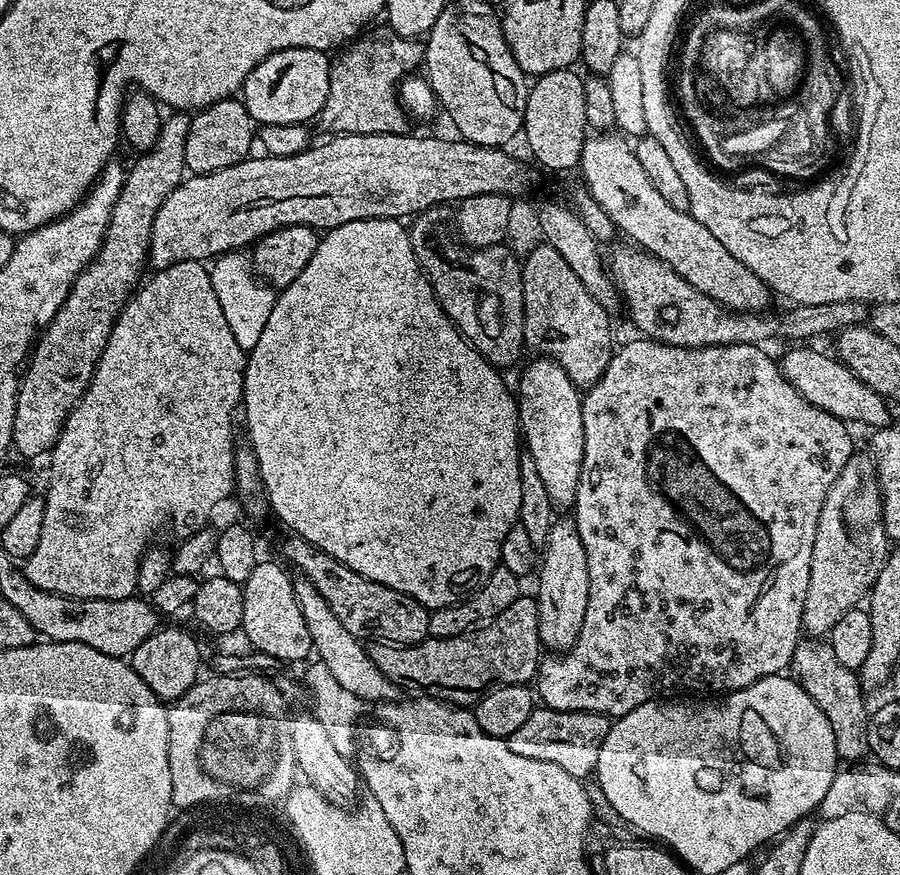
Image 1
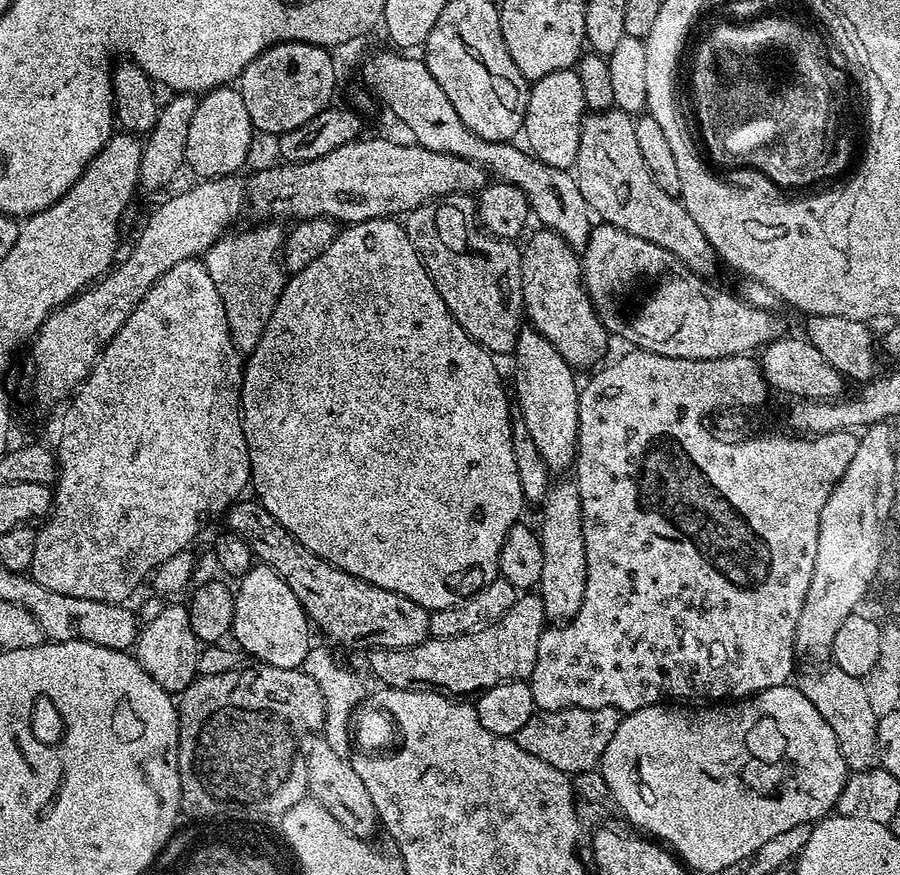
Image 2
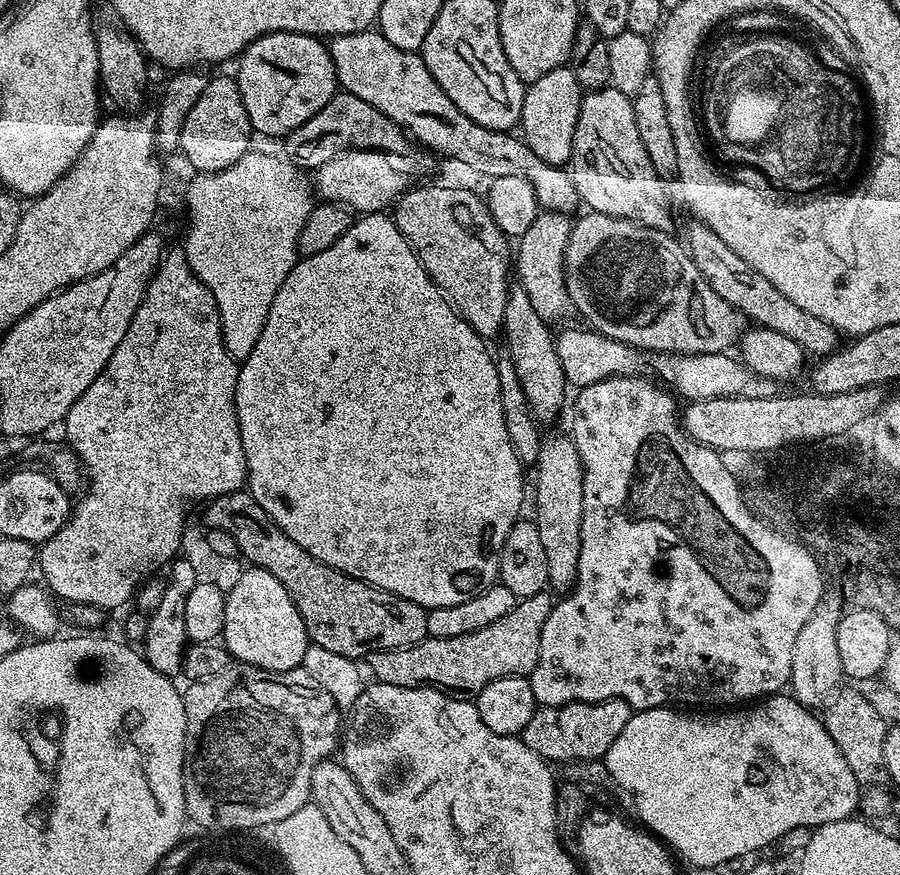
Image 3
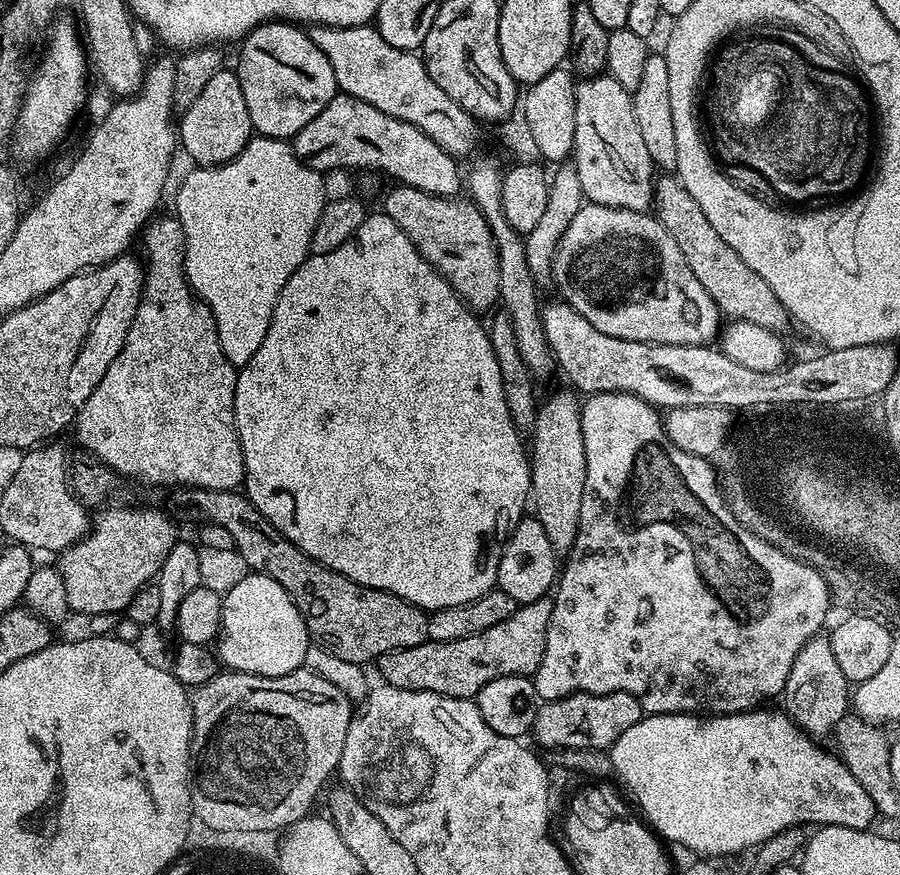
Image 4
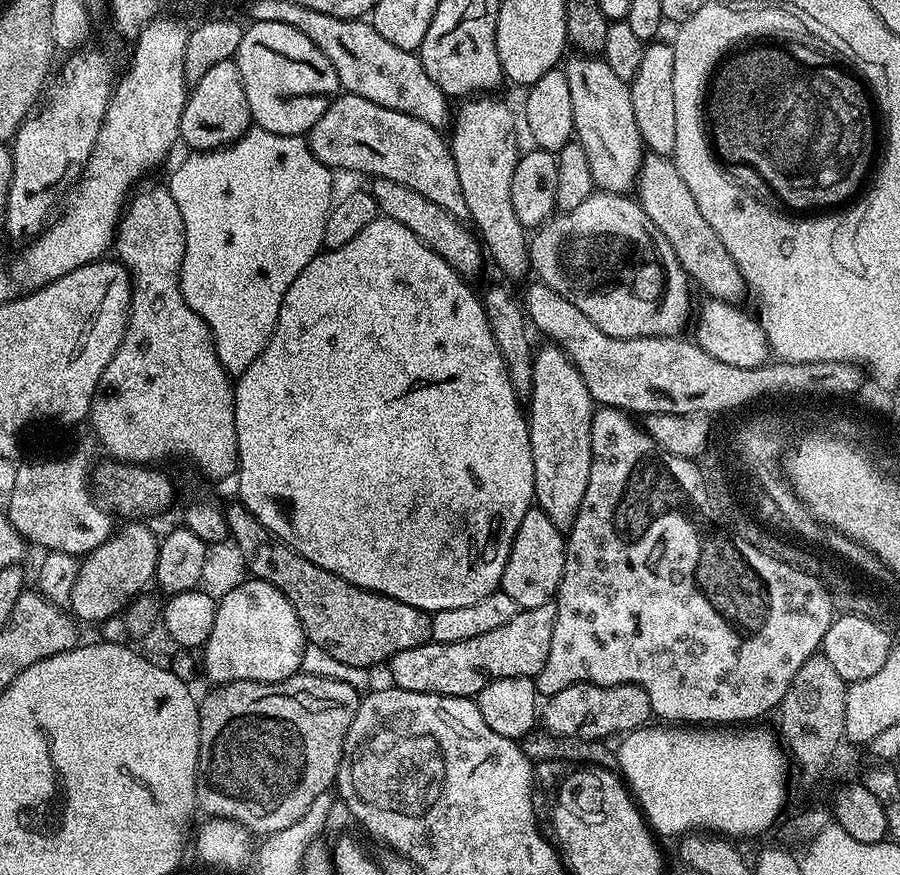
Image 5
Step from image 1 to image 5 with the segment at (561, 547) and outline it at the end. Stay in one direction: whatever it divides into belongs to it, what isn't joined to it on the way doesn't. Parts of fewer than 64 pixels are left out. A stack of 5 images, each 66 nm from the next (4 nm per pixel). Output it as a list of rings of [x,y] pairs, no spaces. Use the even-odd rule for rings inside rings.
[[[555,344],[545,345],[545,348],[537,347],[532,358],[532,405],[526,408],[530,450],[534,454],[534,504],[556,528],[567,530],[574,518],[578,518],[590,482],[590,426],[594,401],[572,359]]]

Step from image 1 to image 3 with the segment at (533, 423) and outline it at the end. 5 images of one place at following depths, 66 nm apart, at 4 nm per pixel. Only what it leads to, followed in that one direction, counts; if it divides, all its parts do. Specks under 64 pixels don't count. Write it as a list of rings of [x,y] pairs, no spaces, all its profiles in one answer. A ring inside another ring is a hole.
[[[519,282],[513,283],[506,298],[502,341],[508,347],[505,348],[506,355],[518,370],[522,390],[526,390],[526,402],[540,422],[552,420],[559,414],[560,407],[564,404],[564,388],[566,389],[562,362],[558,362],[556,336],[548,328],[551,328],[549,323],[540,317],[538,310],[534,310],[530,294],[526,294]]]

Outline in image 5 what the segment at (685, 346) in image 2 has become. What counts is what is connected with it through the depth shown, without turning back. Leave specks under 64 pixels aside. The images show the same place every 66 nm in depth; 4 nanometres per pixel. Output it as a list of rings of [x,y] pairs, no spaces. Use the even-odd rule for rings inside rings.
[[[596,190],[578,202],[574,210],[553,215],[547,224],[540,225],[531,233],[528,258],[531,271],[540,275],[539,283],[550,286],[562,294],[562,298],[574,302],[574,306],[578,306],[578,310],[582,310],[582,314],[602,330],[602,334],[610,334],[610,338],[680,336],[687,324],[689,327],[694,312],[692,296],[688,293],[689,278],[670,242],[662,238],[662,230],[646,218],[631,195]]]

